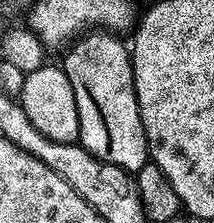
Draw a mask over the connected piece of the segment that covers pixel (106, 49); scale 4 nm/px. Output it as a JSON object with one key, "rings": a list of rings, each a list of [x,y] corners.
{"rings":[[[101,28],[82,33],[66,52],[63,69],[75,92],[75,108],[79,108],[80,145],[101,162],[136,172],[150,161],[149,145],[133,87],[131,50],[117,38],[116,33]]]}

